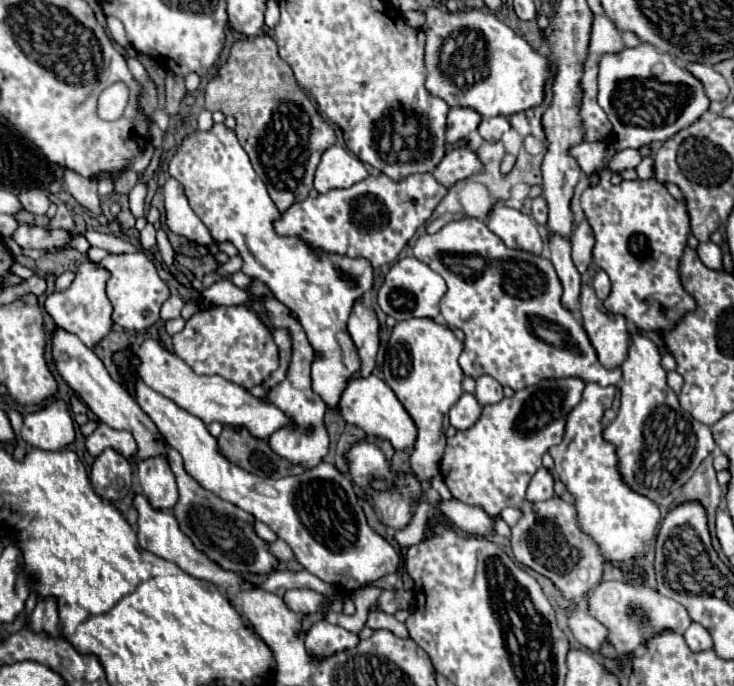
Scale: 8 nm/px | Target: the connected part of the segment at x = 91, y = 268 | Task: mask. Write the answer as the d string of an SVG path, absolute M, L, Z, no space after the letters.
M85 259L75 271L75 279L71 287L59 293L51 293L45 301L45 311L55 319L55 323L61 329L77 335L89 349L93 349L111 331L111 325L113 325L113 319L111 319L113 305L105 295L107 279L109 279L109 271L105 271L105 267L101 267L91 259Z

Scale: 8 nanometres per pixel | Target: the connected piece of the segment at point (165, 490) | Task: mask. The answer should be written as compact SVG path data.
M151 457L137 463L137 477L143 489L143 495L149 499L151 507L157 511L169 511L177 499L175 475L167 465L165 457Z

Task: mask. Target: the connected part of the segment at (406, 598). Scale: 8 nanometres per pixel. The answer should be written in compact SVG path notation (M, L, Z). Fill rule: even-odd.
M383 591L375 603L375 607L383 609L385 613L395 613L397 609L409 609L409 601L413 599L411 591Z

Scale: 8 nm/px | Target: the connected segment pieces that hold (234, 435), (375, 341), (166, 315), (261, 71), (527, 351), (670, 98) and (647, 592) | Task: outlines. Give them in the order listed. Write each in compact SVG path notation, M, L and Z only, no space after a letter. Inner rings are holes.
M223 427L223 433L217 437L217 449L225 455L233 465L261 477L287 477L301 475L305 469L299 465L291 465L283 457L275 455L265 441L255 439L245 429Z
M357 303L353 315L347 323L347 331L359 353L359 359L361 359L359 371L353 373L349 377L349 381L365 379L371 375L371 371L375 367L375 355L379 349L379 323L377 323L375 311L365 307L363 303Z
M171 295L171 297L165 301L163 309L161 309L161 319L167 321L167 319L175 319L175 317L179 317L182 308L183 299L181 299L179 295Z
M267 33L233 43L225 65L217 69L217 75L205 87L205 107L237 119L237 137L281 211L307 199L321 153L337 137L333 127L317 113L307 93L299 89L291 67L279 57L277 45Z
M473 217L449 221L435 235L421 235L413 255L439 273L449 287L441 299L441 317L447 325L465 333L465 347L459 357L465 377L477 379L477 373L487 373L513 391L537 385L543 379L567 379L569 375L601 387L619 383L621 369L605 369L599 363L581 321L563 307L561 281L547 257L505 247L501 237ZM475 255L483 257L487 265L473 267L471 259ZM509 261L521 267L505 267ZM545 333L569 335L569 347L543 341L539 335Z
M641 43L633 49L623 49L617 55L605 55L599 63L599 105L607 113L613 125L613 145L615 149L639 149L645 143L671 139L677 131L695 123L711 105L703 83L685 67L681 67L669 53L657 51L649 43Z
M605 581L597 585L589 593L587 611L591 617L595 617L599 623L605 625L607 639L617 653L633 653L641 649L651 635L663 629L685 633L685 629L691 623L691 617L681 603L659 595L655 589L647 585L631 585L625 581Z

